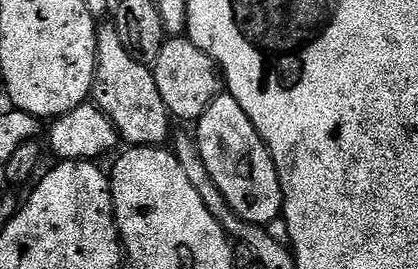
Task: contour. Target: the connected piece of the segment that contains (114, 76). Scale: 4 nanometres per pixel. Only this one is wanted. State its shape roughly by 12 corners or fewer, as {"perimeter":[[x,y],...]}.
{"perimeter":[[96,29],[91,99],[117,137],[164,146],[173,117],[151,67]]}

